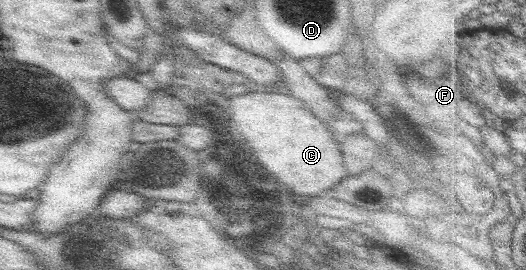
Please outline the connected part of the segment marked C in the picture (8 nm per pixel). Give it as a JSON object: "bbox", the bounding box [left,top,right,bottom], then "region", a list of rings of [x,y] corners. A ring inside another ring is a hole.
{"bbox":[230,92,347,200],"region":[[[247,92],[230,98],[231,120],[237,122],[257,160],[283,184],[305,196],[305,200],[326,194],[347,176],[343,154],[331,130],[315,118],[307,104],[277,92]]]}

